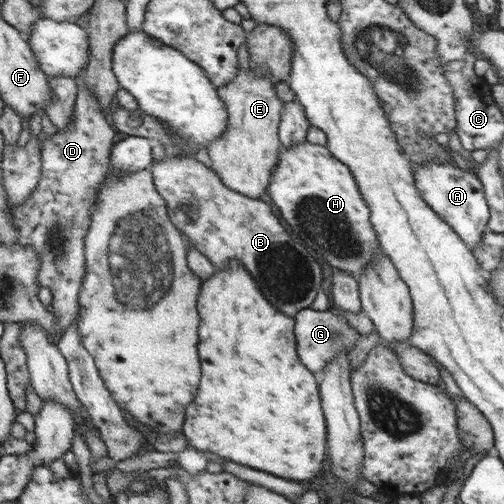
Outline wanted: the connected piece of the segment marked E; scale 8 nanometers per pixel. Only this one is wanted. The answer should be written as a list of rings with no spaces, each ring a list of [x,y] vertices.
[[[240,67],[238,72],[232,82],[216,87],[218,97],[222,98],[228,109],[228,126],[218,140],[210,142],[208,156],[212,161],[212,170],[217,171],[230,190],[259,199],[266,192],[272,172],[276,170],[280,160],[280,148],[283,144],[279,139],[278,128],[284,103],[276,94],[275,83],[270,80],[270,74],[258,76],[252,68],[244,72]]]

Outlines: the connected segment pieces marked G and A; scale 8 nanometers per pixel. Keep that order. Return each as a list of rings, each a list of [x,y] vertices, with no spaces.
[[[304,308],[295,316],[296,330],[294,332],[296,332],[296,340],[298,340],[298,344],[296,344],[298,354],[300,354],[298,357],[317,376],[322,373],[322,368],[328,362],[332,362],[332,356],[336,356],[338,352],[344,352],[344,350],[351,351],[360,338],[359,332],[350,326],[348,320],[333,310],[318,311]]]
[[[430,160],[426,164],[414,163],[414,167],[416,167],[414,179],[416,179],[418,193],[423,196],[430,208],[442,217],[468,246],[474,247],[482,244],[482,236],[488,231],[486,226],[490,211],[483,184],[476,172],[465,171],[456,163],[448,164],[448,162],[438,162],[438,160]]]

